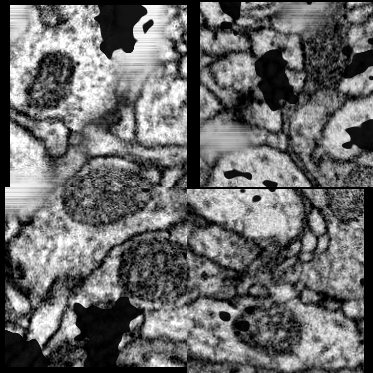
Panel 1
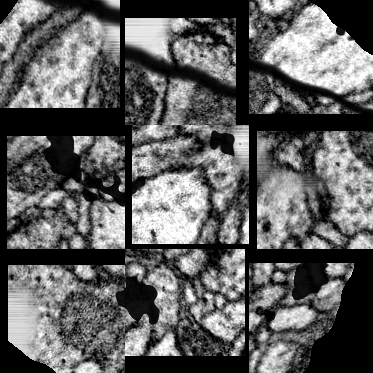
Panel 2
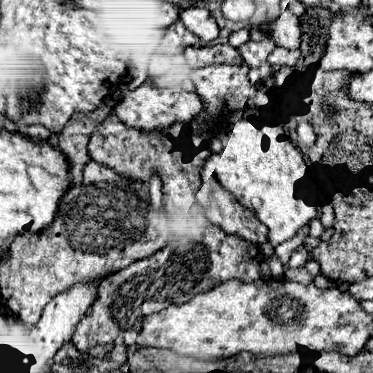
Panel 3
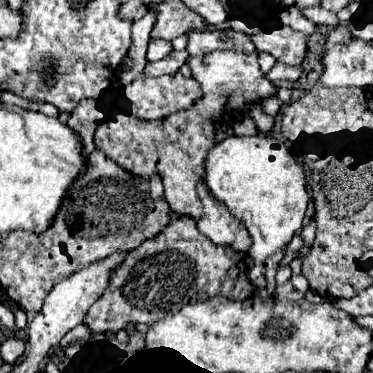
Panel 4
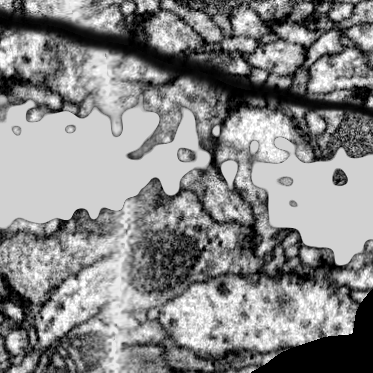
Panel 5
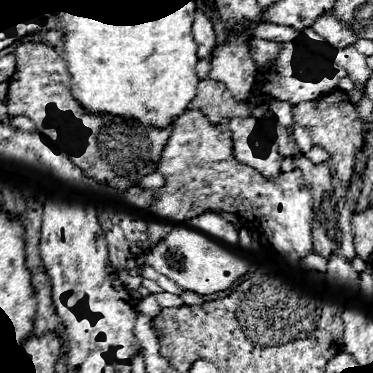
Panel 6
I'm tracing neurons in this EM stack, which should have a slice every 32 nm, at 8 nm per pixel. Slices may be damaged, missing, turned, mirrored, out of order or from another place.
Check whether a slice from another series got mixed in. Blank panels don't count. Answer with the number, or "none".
none

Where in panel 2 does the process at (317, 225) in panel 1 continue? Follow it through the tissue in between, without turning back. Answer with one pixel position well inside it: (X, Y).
(87, 272)

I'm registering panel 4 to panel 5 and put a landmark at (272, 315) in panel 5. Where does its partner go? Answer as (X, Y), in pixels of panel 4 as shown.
(267, 341)

